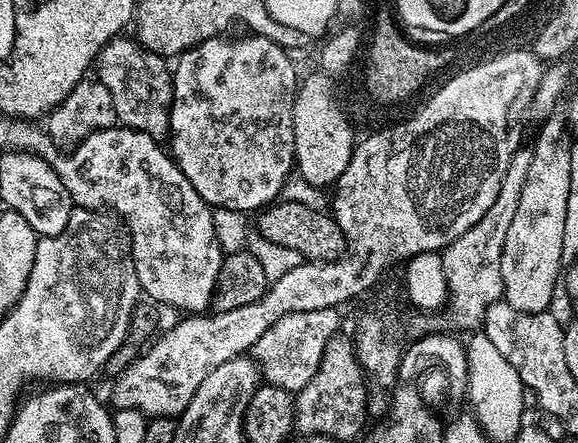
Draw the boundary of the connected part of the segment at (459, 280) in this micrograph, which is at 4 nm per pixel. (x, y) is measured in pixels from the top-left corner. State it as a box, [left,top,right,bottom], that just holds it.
[441,149,533,333]

